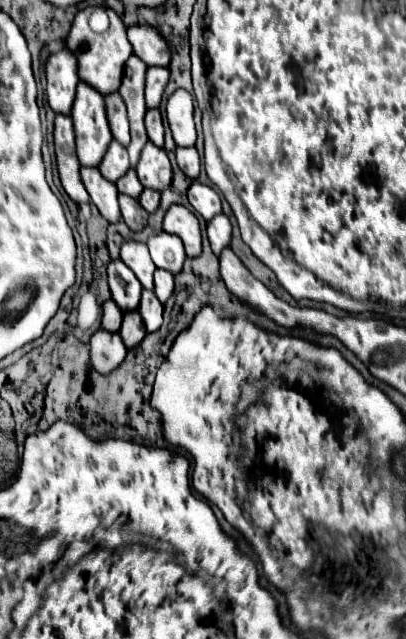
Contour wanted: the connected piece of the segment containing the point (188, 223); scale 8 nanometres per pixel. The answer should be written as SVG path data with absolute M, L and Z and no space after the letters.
M170 206L170 210L164 216L164 232L174 234L182 240L186 256L194 258L200 254L202 250L202 242L200 242L200 226L196 216L184 208L184 206Z

